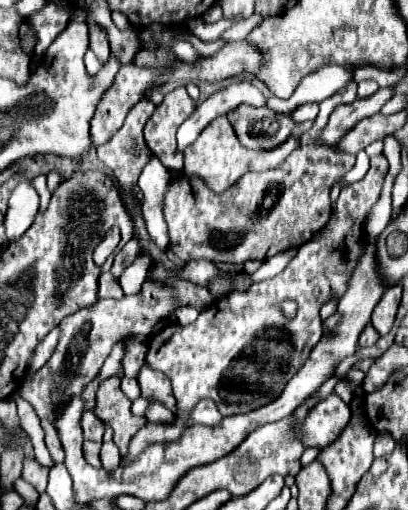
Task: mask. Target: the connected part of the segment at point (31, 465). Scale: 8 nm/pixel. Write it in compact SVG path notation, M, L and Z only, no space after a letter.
M25 459L23 479L27 483L31 483L39 493L43 493L45 487L47 487L47 473L49 473L49 469L47 467L41 467L35 459Z

